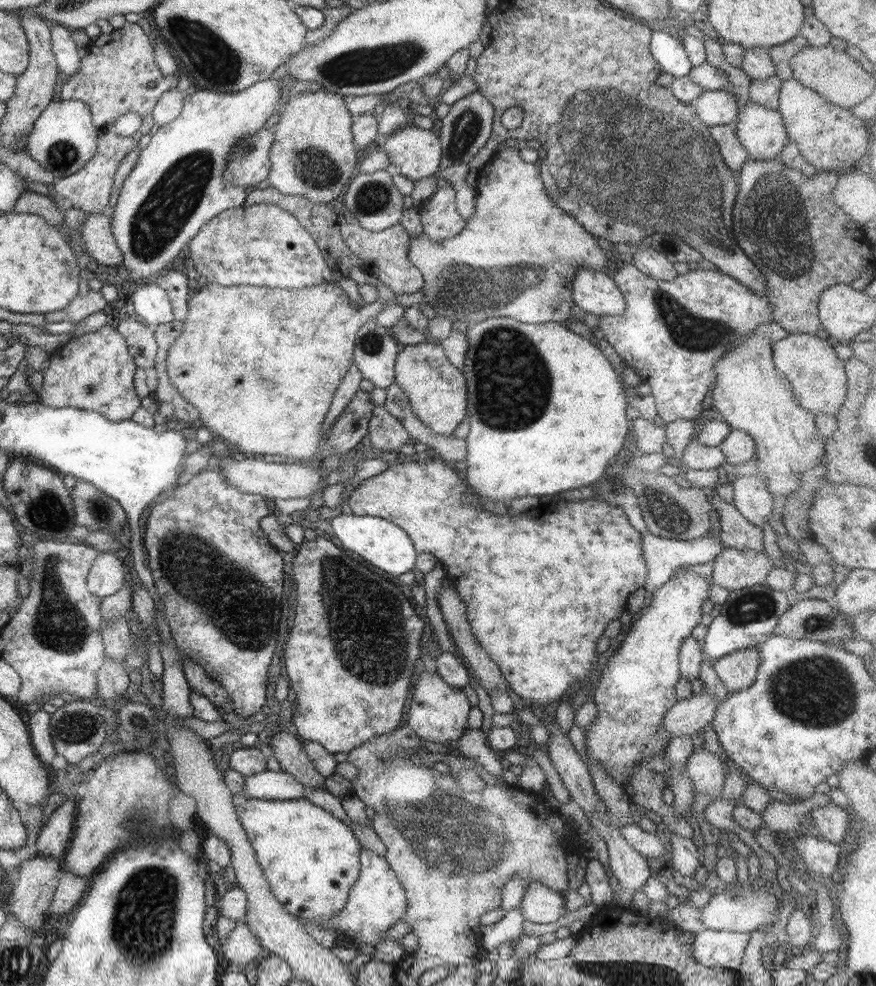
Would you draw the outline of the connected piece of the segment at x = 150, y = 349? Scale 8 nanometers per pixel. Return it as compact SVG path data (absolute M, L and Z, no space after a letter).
M136 317L119 320L115 330L125 339L127 351L136 367L146 369L154 366L157 348L153 327Z

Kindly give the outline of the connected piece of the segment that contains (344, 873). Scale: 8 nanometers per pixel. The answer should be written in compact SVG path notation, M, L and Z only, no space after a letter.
M233 797L239 824L251 842L273 898L285 912L303 921L319 919L319 923L327 922L343 907L359 874L360 845L349 827L306 798L265 800Z

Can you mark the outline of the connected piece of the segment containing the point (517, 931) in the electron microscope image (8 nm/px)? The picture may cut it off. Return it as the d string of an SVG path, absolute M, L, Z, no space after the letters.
M517 906L509 909L499 921L479 928L481 948L488 952L487 958L494 968L499 959L497 946L507 942L509 938L518 938L522 932L521 924L523 924L523 915Z

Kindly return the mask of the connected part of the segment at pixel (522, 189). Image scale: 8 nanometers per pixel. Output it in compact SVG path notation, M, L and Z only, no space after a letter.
M518 147L514 149L504 149L495 153L494 156L480 169L477 170L475 189L475 208L469 218L465 220L461 232L458 232L451 238L445 238L441 242L431 242L423 232L417 236L409 237L407 244L407 259L419 272L423 279L422 303L428 304L437 317L445 317L451 319L451 322L459 320L459 322L469 322L470 324L485 320L491 317L509 317L513 320L523 322L523 324L541 324L544 322L556 322L565 324L567 318L571 316L571 308L573 300L571 299L570 288L573 285L573 277L577 273L577 269L581 267L591 267L596 271L608 272L608 264L606 255L602 252L597 244L597 240L593 238L589 232L585 232L584 228L568 214L565 214L560 208L557 208L553 201L547 196L545 188L542 184L540 172L535 165L523 163L519 159Z

